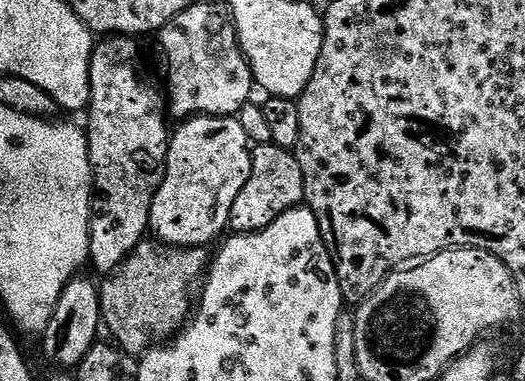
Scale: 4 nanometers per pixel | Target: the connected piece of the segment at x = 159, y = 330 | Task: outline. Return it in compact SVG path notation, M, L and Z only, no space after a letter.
M145 238L141 240L140 245L137 246L135 252L132 253L131 256L128 257L126 262L122 262L122 266L118 271L113 272L111 276L107 277L99 285L100 290L100 319L102 321L103 327L106 329L106 332L109 332L111 339L114 341L117 348L120 349L121 353L125 357L133 356L133 358L139 358L144 355L144 353L149 352L151 348L157 347L169 340L172 339L173 336L176 335L177 332L180 331L181 328L184 327L185 324L188 323L190 319L190 313L194 308L194 296L191 296L188 293L188 284L192 284L196 280L196 276L203 277L205 275L206 269L210 263L210 252L207 247L203 248L174 248L171 246L165 246L155 239Z

